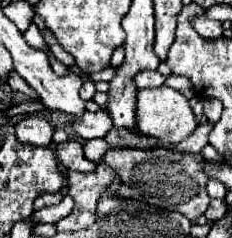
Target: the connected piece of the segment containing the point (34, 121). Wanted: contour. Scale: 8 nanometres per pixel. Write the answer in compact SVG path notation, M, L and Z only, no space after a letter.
M30 116L16 124L18 140L32 144L32 146L50 146L54 130L56 128L52 126L52 122L42 116Z

